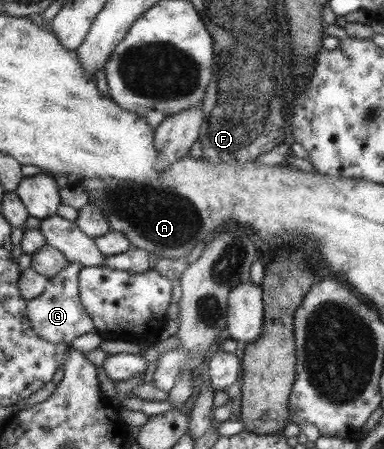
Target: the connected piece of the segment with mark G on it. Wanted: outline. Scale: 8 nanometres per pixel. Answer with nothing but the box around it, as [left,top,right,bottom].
[27,262,95,345]

